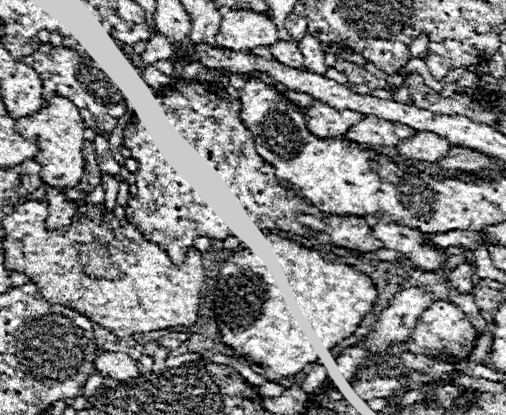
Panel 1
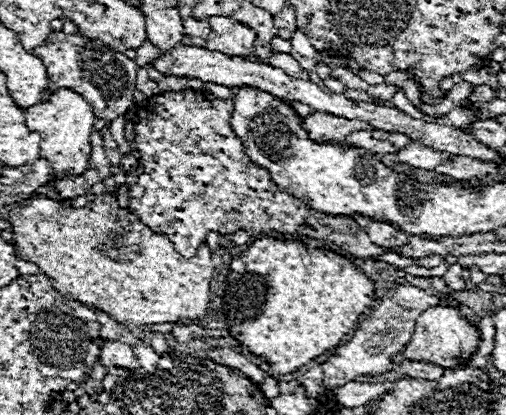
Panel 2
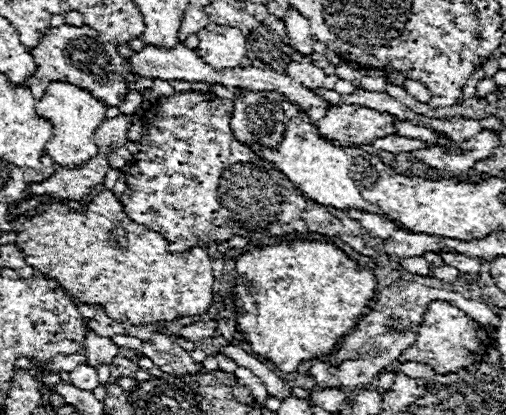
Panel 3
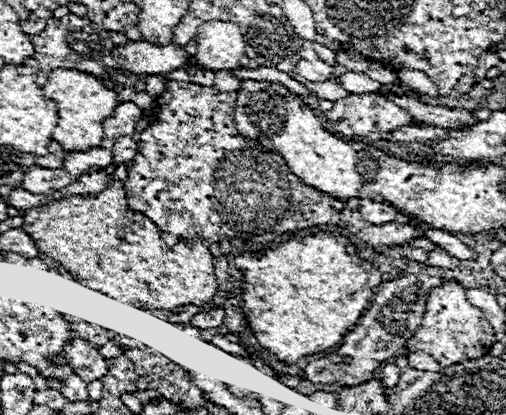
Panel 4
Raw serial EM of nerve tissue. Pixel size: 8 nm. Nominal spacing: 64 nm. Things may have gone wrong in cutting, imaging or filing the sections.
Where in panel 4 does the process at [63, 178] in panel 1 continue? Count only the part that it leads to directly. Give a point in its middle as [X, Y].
[83, 102]

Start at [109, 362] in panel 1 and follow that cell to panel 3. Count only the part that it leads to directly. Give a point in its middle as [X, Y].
[100, 351]

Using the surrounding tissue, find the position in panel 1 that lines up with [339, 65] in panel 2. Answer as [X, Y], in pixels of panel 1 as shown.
[346, 59]

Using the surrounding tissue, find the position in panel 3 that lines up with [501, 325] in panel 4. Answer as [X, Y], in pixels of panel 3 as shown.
[497, 335]

